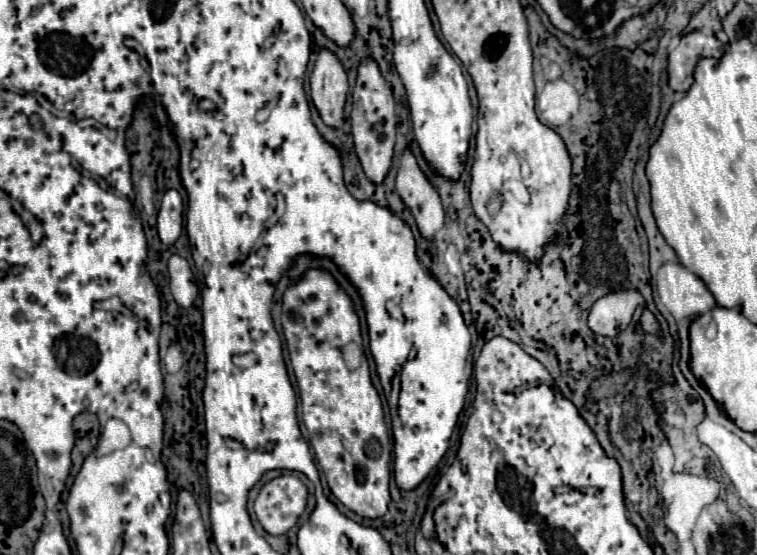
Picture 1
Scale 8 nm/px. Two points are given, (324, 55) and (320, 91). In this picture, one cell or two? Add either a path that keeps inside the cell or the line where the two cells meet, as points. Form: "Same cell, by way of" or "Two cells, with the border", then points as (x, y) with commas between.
Same cell, by way of (318, 91)

